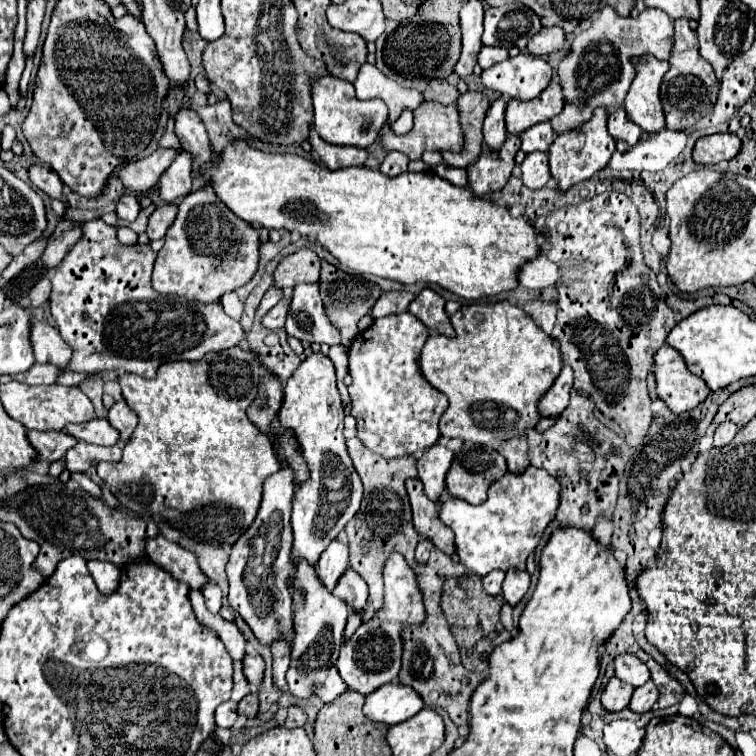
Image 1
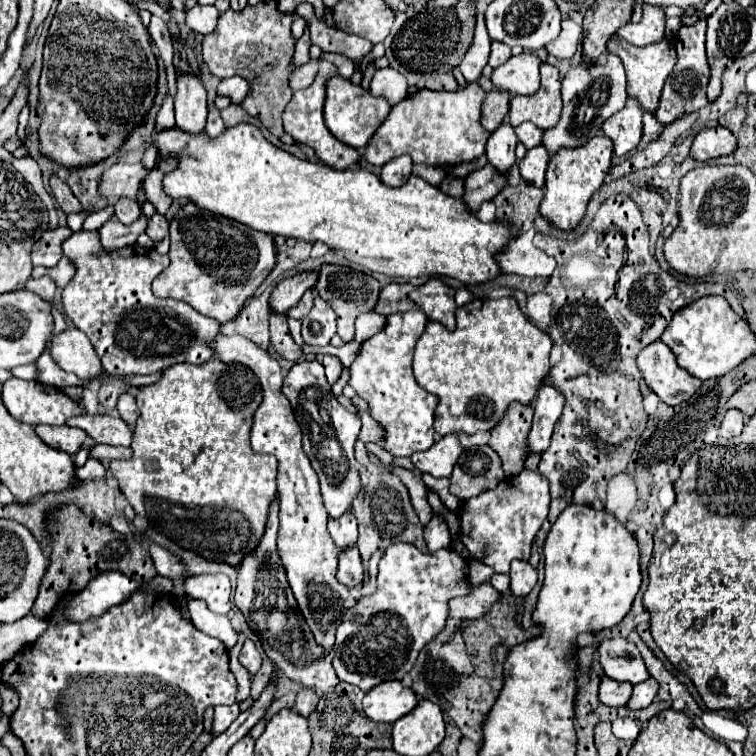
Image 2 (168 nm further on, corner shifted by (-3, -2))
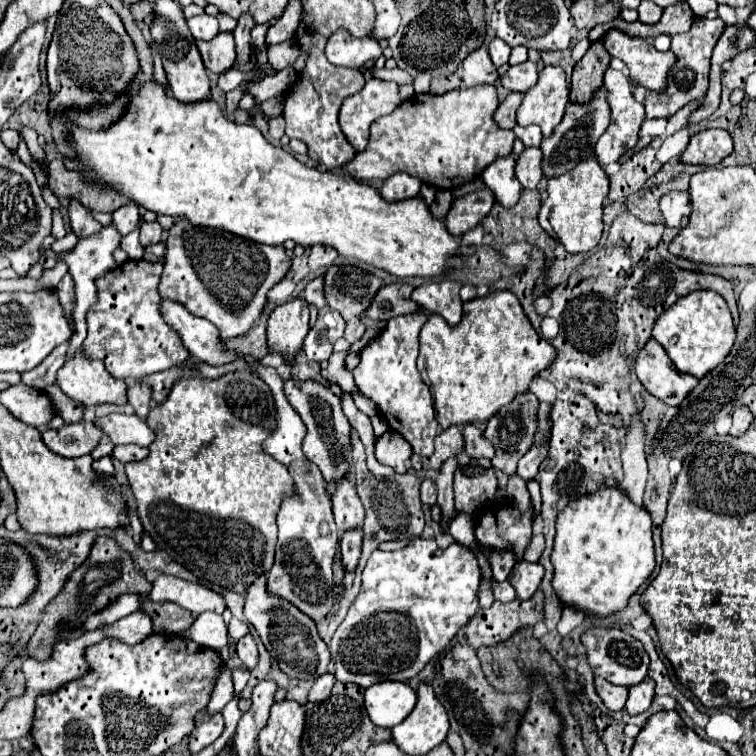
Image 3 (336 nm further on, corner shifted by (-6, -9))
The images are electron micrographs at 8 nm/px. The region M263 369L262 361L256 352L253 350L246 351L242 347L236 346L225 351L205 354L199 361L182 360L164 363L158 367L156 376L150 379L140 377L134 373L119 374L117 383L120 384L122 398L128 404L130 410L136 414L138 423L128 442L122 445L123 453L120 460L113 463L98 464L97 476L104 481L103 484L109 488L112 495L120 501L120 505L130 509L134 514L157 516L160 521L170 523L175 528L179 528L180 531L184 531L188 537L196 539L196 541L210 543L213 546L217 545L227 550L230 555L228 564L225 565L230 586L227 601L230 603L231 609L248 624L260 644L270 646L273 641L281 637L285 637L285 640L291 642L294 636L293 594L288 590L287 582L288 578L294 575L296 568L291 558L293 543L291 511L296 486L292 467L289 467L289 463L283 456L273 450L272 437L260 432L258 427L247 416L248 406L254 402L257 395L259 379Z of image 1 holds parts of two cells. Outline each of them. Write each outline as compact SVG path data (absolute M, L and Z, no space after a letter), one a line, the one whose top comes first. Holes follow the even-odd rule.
M236 346L225 351L205 354L199 361L182 360L164 363L158 367L156 376L150 379L140 377L134 373L119 374L117 383L120 384L122 398L128 404L130 410L136 414L138 423L128 442L122 445L123 453L120 460L113 463L98 464L97 476L104 481L103 484L109 488L112 495L120 501L120 505L130 509L134 514L157 516L160 521L170 523L175 528L179 528L180 531L184 531L188 537L196 539L196 541L210 543L213 546L217 545L223 547L224 550L230 551L233 543L254 522L260 507L264 480L279 470L278 459L275 456L276 452L273 450L272 437L260 432L258 427L247 416L248 406L254 402L254 398L257 395L259 379L263 369L262 361L256 352L253 350L246 351L242 347Z
M277 453L275 456L279 470L264 480L260 507L254 522L233 543L228 551L228 564L225 565L230 586L227 601L231 609L248 624L260 644L268 646L281 637L291 642L294 636L293 594L288 590L287 582L296 568L291 558L291 511L296 486L292 467L283 456Z

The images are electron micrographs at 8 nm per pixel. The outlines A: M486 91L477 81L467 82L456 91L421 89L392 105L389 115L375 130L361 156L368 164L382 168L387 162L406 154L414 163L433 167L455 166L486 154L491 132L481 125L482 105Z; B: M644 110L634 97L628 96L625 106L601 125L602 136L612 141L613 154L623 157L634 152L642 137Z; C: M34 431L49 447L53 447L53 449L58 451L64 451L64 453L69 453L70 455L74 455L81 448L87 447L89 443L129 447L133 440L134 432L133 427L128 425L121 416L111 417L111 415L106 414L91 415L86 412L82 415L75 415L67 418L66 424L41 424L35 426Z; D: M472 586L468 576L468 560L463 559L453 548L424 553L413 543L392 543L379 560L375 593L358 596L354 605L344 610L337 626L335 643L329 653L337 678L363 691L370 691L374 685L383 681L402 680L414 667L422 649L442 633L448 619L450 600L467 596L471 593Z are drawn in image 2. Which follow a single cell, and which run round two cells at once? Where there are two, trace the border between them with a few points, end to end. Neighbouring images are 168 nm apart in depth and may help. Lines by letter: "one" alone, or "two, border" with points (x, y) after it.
A: one
B: one
C: two, border (65, 424), (78, 426), (91, 442)
D: one

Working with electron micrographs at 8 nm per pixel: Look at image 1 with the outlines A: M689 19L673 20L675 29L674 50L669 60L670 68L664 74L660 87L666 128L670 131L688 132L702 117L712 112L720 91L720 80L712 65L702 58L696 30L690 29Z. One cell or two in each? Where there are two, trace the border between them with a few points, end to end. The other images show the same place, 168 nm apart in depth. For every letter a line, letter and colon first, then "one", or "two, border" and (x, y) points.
A: one

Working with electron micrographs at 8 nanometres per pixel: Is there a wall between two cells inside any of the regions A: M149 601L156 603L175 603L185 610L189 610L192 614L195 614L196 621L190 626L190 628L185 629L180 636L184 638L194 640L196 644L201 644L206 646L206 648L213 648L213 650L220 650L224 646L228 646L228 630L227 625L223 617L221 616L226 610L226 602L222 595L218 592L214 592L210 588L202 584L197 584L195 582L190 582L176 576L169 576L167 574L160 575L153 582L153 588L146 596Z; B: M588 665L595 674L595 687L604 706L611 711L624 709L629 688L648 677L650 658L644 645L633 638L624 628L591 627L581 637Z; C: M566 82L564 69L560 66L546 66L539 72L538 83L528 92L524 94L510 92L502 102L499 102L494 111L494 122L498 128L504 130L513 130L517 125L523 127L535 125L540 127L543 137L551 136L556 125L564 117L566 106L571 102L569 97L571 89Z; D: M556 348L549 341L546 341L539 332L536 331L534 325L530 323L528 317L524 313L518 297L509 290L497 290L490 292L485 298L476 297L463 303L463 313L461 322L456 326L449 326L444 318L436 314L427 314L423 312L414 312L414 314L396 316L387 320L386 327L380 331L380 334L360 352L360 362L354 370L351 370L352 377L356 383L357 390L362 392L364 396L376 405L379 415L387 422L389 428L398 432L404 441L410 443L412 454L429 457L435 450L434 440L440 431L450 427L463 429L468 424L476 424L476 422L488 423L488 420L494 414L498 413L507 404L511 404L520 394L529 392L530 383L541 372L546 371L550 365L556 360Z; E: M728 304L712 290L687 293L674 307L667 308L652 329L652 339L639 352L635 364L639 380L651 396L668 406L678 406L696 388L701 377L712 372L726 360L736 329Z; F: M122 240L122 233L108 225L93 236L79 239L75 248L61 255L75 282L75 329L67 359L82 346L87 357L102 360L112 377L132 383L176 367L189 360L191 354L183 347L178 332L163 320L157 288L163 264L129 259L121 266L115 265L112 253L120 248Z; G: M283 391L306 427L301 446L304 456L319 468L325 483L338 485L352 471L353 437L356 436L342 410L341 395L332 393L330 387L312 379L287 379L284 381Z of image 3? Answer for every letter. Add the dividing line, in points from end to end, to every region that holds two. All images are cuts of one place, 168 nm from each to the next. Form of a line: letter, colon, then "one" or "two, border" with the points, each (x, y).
A: two, border (221, 614), (208, 610), (202, 611), (197, 617)
B: two, border (596, 677), (604, 677), (611, 683), (624, 685), (628, 689)
C: two, border (523, 94), (515, 112), (517, 124)
D: two, border (428, 314), (418, 332), (416, 368), (429, 390), (440, 430)
E: two, border (652, 339), (665, 351), (666, 355), (680, 371), (693, 375), (698, 381)
F: two, border (115, 267), (111, 267), (94, 281), (96, 298), (85, 313), (86, 334), (82, 345)
G: one

